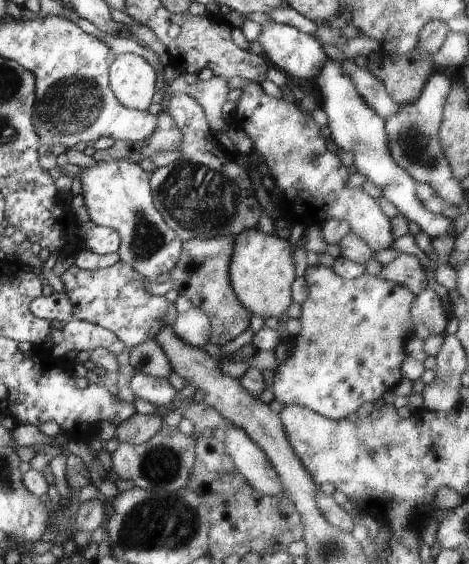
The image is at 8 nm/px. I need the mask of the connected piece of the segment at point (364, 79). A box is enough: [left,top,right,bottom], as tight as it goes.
[341,60,403,120]

